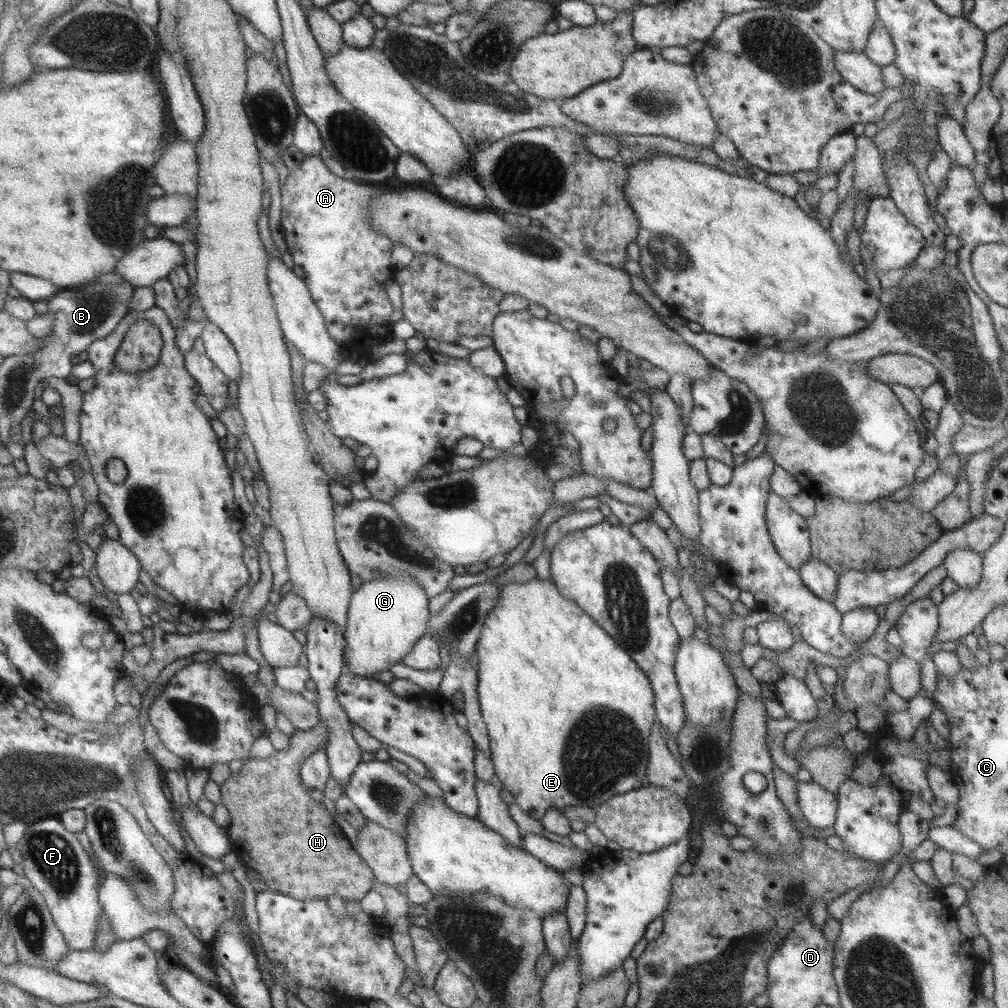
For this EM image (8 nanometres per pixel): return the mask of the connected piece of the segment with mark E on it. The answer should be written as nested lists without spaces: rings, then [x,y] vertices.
[[[536,576],[524,584],[515,582],[502,586],[498,606],[495,606],[486,617],[475,651],[479,656],[479,703],[490,739],[489,749],[495,768],[496,783],[500,789],[508,790],[514,796],[514,802],[528,816],[540,821],[551,806],[563,812],[569,806],[581,808],[589,806],[596,809],[616,794],[638,790],[645,786],[650,758],[648,741],[652,727],[658,721],[652,683],[628,651],[624,650],[604,628],[596,624],[596,621],[580,606],[562,597],[551,579],[542,580]]]

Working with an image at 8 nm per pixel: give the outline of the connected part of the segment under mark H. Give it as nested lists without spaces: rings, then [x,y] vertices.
[[[320,721],[320,724],[316,725],[307,731],[296,730],[295,734],[290,737],[290,743],[287,750],[277,751],[272,756],[262,759],[246,759],[243,761],[243,765],[238,773],[231,774],[229,778],[221,786],[221,802],[229,810],[231,816],[231,823],[227,830],[229,831],[229,837],[232,841],[232,851],[241,860],[244,865],[249,869],[256,871],[262,876],[266,888],[273,891],[281,892],[282,894],[292,896],[292,898],[298,900],[310,900],[310,899],[327,899],[331,894],[339,894],[342,899],[349,901],[360,902],[361,898],[373,888],[373,882],[375,881],[375,874],[373,870],[366,864],[366,861],[357,853],[356,848],[351,846],[351,843],[346,838],[345,832],[340,829],[340,826],[332,815],[325,809],[324,804],[316,802],[307,792],[305,792],[302,786],[300,778],[300,767],[302,763],[317,750],[325,748],[328,745],[328,725],[324,725],[324,722]]]

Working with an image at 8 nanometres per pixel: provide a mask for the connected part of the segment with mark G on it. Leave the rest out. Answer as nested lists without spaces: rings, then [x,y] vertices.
[[[387,576],[382,580],[364,582],[353,592],[347,614],[344,640],[344,671],[356,677],[372,679],[374,674],[387,671],[392,664],[414,648],[419,638],[429,632],[428,595],[409,576]]]

